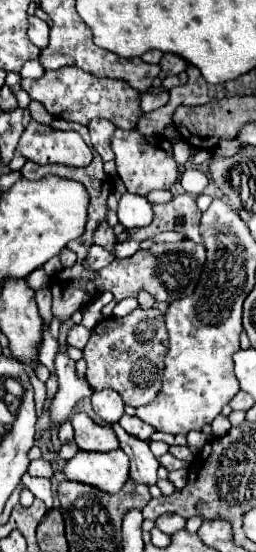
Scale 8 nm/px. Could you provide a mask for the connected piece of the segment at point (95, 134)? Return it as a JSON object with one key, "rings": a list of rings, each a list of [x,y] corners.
{"rings":[[[92,120],[88,124],[88,130],[90,130],[90,140],[92,140],[92,146],[94,150],[102,156],[102,160],[114,160],[114,154],[112,154],[112,148],[110,148],[110,138],[112,134],[108,134],[108,130],[116,130],[116,126],[108,120]]]}

